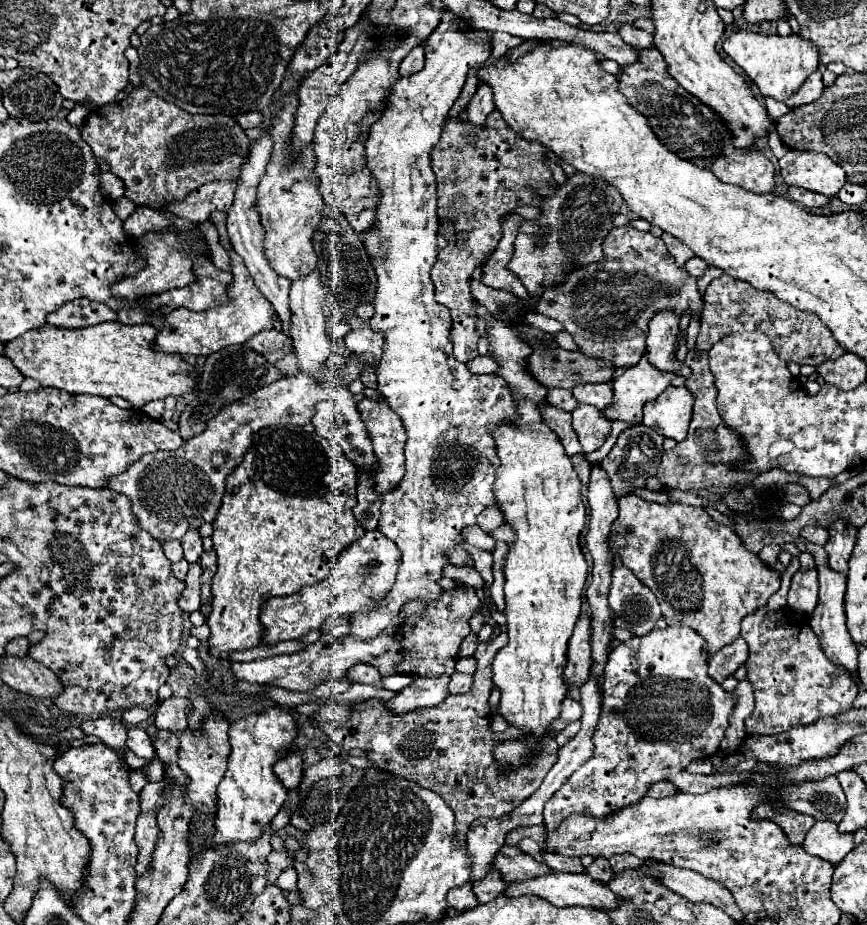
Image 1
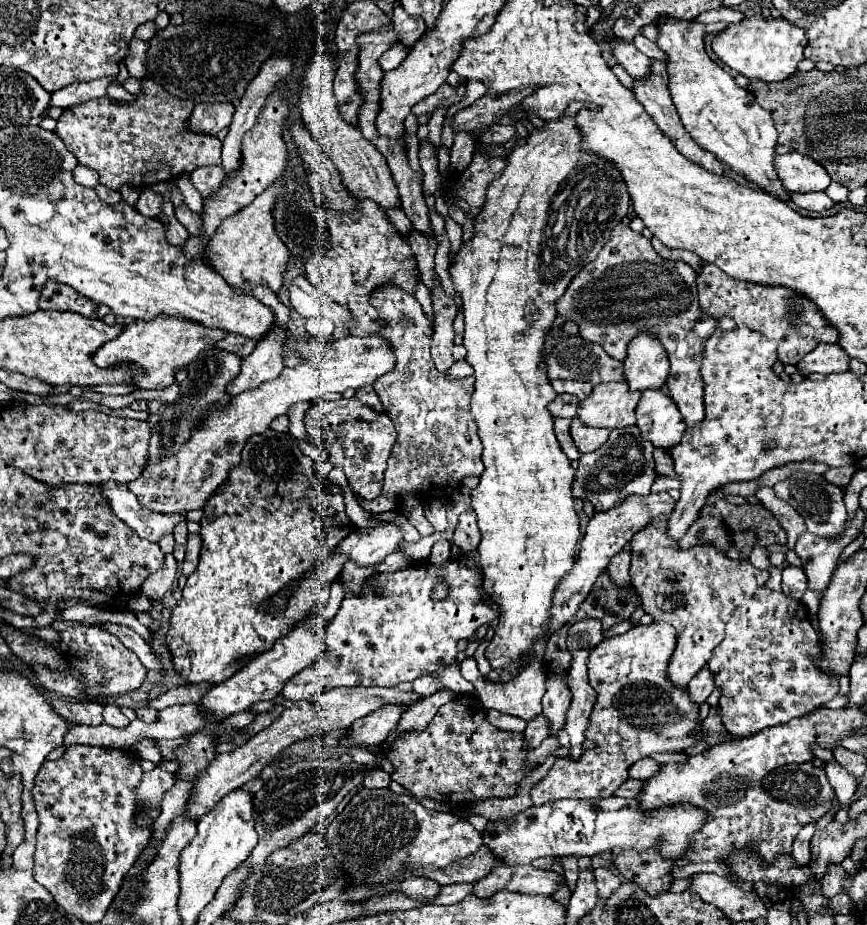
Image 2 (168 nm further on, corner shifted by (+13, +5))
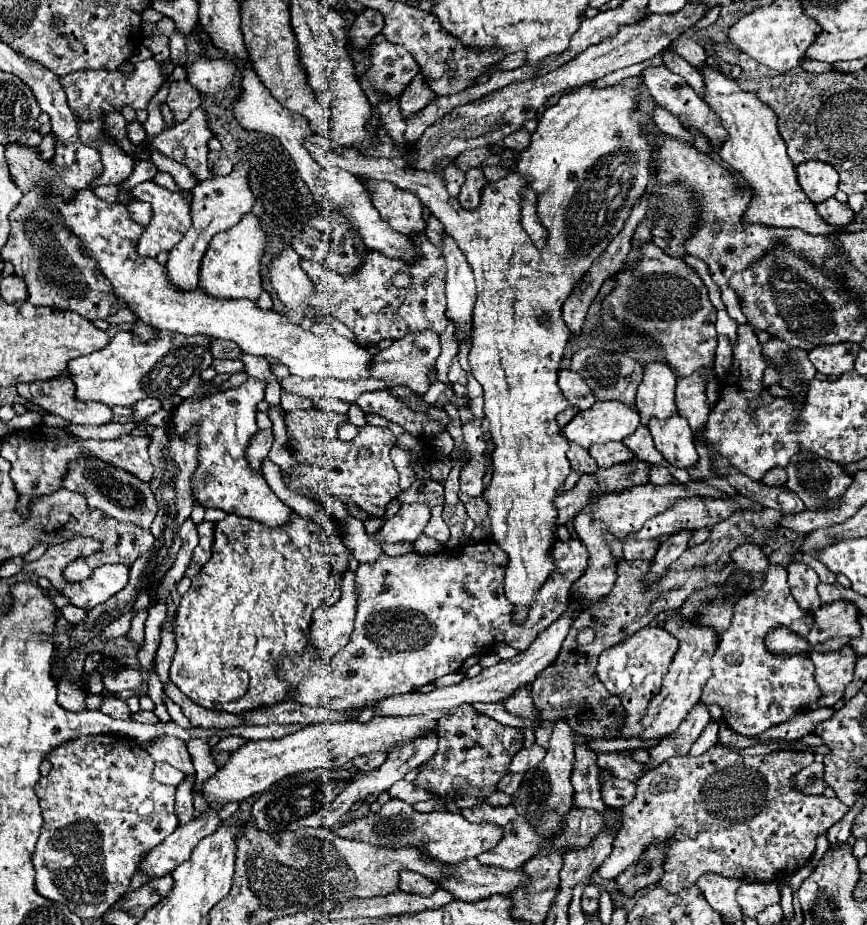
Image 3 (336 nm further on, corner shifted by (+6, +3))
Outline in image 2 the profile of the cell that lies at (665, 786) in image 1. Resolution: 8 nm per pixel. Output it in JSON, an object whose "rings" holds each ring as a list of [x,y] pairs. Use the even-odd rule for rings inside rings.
{"rings":[[[625,780],[617,790],[615,790],[615,796],[621,796],[621,798],[635,798],[637,794],[641,792],[641,780]]]}

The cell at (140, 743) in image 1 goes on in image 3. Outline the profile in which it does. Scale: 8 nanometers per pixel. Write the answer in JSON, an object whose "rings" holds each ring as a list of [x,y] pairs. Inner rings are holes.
{"rings":[[[106,696],[102,708],[100,708],[104,714],[112,716],[112,718],[120,718],[120,720],[128,720],[130,718],[130,710],[126,706],[124,700],[120,698],[114,698],[114,696]]]}

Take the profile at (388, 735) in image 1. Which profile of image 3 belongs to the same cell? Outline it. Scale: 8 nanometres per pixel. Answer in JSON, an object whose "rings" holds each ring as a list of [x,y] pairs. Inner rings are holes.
{"rings":[[[470,704],[458,706],[454,714],[438,722],[438,738],[448,738],[448,742],[444,740],[444,746],[438,748],[434,758],[420,766],[420,774],[414,780],[414,786],[428,790],[438,798],[486,798],[494,794],[498,790],[496,784],[510,772],[512,756],[522,748],[522,742],[516,740],[514,732],[518,732],[523,742],[519,729],[498,724],[496,720],[476,712]]]}

